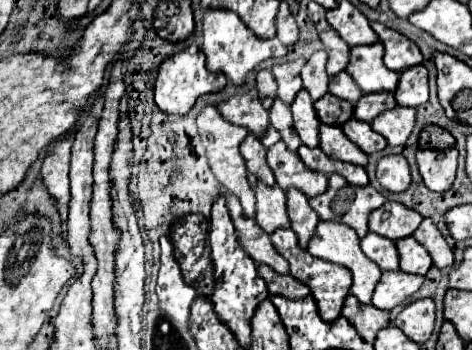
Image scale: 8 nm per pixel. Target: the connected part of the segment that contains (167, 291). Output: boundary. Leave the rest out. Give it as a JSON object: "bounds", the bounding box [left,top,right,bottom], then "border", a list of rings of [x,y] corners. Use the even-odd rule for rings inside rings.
{"bounds":[157,236,197,322],"border":[[[161,236],[161,270],[157,278],[157,296],[161,310],[179,322],[189,320],[189,308],[197,298],[197,292],[193,286],[183,282],[181,268],[173,258],[173,246],[167,236]]]}

